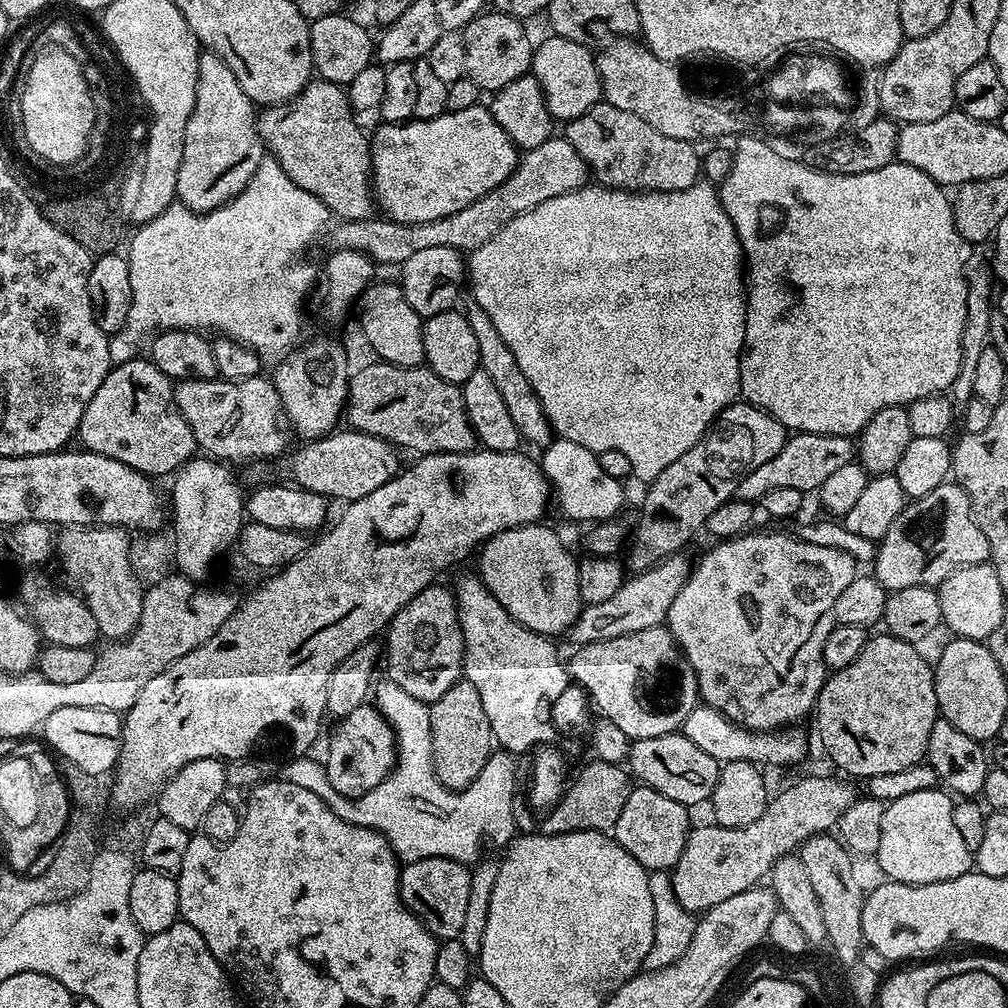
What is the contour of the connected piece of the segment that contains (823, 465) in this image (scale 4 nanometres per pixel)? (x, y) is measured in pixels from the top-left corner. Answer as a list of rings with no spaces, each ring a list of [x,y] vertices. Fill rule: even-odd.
[[[798,432],[789,435],[787,442],[770,458],[770,462],[762,462],[758,470],[746,474],[736,484],[735,499],[758,502],[770,490],[798,490],[805,494],[815,493],[841,466],[853,463],[858,448],[853,437],[838,434],[814,434],[813,432]]]

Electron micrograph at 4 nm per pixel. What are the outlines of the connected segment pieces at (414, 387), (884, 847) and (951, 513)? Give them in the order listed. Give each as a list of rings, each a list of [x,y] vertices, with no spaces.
[[[371,362],[365,368],[355,369],[348,381],[348,403],[346,405],[346,424],[349,429],[365,432],[388,441],[401,449],[409,448],[415,454],[429,452],[471,452],[477,447],[476,432],[472,429],[466,414],[463,391],[457,385],[438,378],[426,366],[403,368],[383,362]]]
[[[939,787],[927,788],[926,790],[918,790],[918,794],[905,794],[897,800],[887,801],[884,809],[884,817],[882,818],[882,838],[878,841],[878,850],[876,851],[875,863],[880,863],[880,868],[885,872],[889,881],[898,884],[933,884],[934,882],[942,882],[950,878],[958,878],[962,874],[966,874],[974,864],[973,849],[966,846],[966,842],[962,842],[962,838],[958,834],[958,829],[954,827],[954,814],[952,813],[953,797],[947,791],[941,790]]]
[[[945,482],[922,498],[905,503],[894,526],[879,541],[874,561],[877,582],[888,592],[906,590],[906,586],[936,588],[956,568],[985,563],[990,557],[990,542],[974,522],[970,498],[955,482]]]

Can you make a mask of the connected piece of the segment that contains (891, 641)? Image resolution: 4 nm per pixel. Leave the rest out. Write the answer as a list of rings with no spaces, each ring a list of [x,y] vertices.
[[[873,635],[862,650],[862,654],[850,666],[831,673],[825,679],[820,697],[816,700],[814,717],[820,731],[820,744],[828,756],[849,777],[894,774],[906,770],[906,766],[921,763],[927,757],[930,730],[938,719],[936,691],[934,690],[934,668],[924,661],[915,643],[899,640],[896,636]]]

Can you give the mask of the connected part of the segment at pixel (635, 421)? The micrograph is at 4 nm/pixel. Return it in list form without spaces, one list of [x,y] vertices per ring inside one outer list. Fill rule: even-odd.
[[[698,182],[694,186],[678,192],[622,192],[603,186],[585,186],[573,192],[558,194],[558,198],[550,198],[550,202],[542,202],[538,206],[518,214],[518,218],[506,222],[506,226],[502,226],[502,230],[498,230],[498,234],[494,234],[494,238],[490,238],[490,242],[486,242],[481,248],[471,253],[466,264],[466,276],[470,281],[470,288],[472,284],[471,299],[476,300],[478,306],[482,306],[482,310],[486,310],[486,315],[490,318],[490,322],[494,322],[498,334],[502,334],[506,346],[510,346],[510,351],[514,353],[514,358],[518,362],[518,370],[522,370],[522,374],[526,374],[526,382],[530,382],[534,394],[538,394],[538,402],[542,404],[546,418],[552,423],[553,433],[561,440],[578,442],[578,446],[586,446],[586,450],[597,454],[606,450],[619,450],[620,453],[626,454],[626,458],[630,458],[632,476],[635,479],[651,482],[654,478],[658,478],[658,474],[662,474],[662,470],[666,470],[666,466],[670,466],[670,462],[678,462],[678,458],[682,458],[682,454],[686,454],[686,450],[693,448],[704,437],[704,433],[711,428],[721,410],[730,407],[740,396],[740,353],[744,350],[744,335],[746,334],[744,323],[748,313],[746,307],[746,261],[744,252],[740,249],[740,239],[736,236],[734,226],[720,201],[720,193],[707,182]]]

